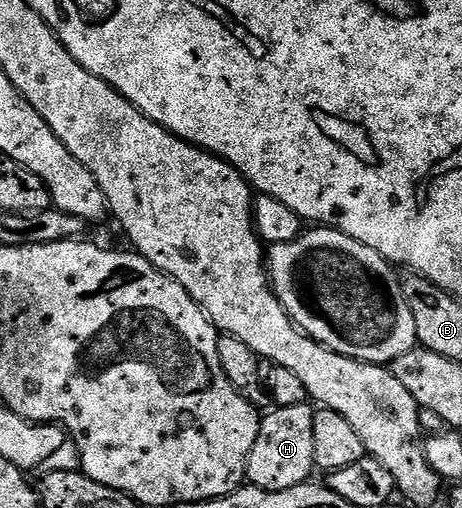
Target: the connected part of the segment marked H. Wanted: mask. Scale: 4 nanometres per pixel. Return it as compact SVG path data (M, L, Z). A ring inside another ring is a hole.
M309 403L275 407L261 417L262 425L256 434L256 444L248 454L246 480L265 492L279 492L307 483L316 472L312 450L312 422L315 409ZM270 412L270 413L269 413ZM267 414L267 416L266 416Z

